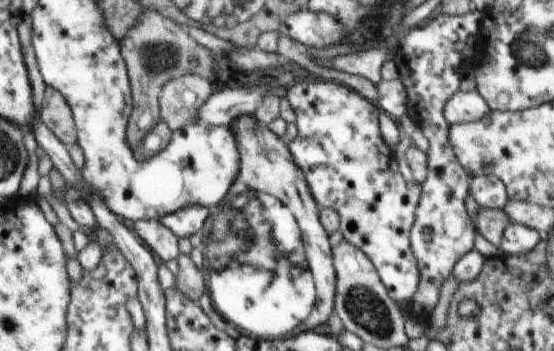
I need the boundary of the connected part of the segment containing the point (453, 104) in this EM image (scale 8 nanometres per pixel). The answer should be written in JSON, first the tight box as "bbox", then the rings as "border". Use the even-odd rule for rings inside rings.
{"bbox":[443,91,490,127],"border":[[[476,91],[453,93],[443,105],[443,116],[447,120],[448,127],[458,122],[480,119],[490,111],[487,102]]]}

